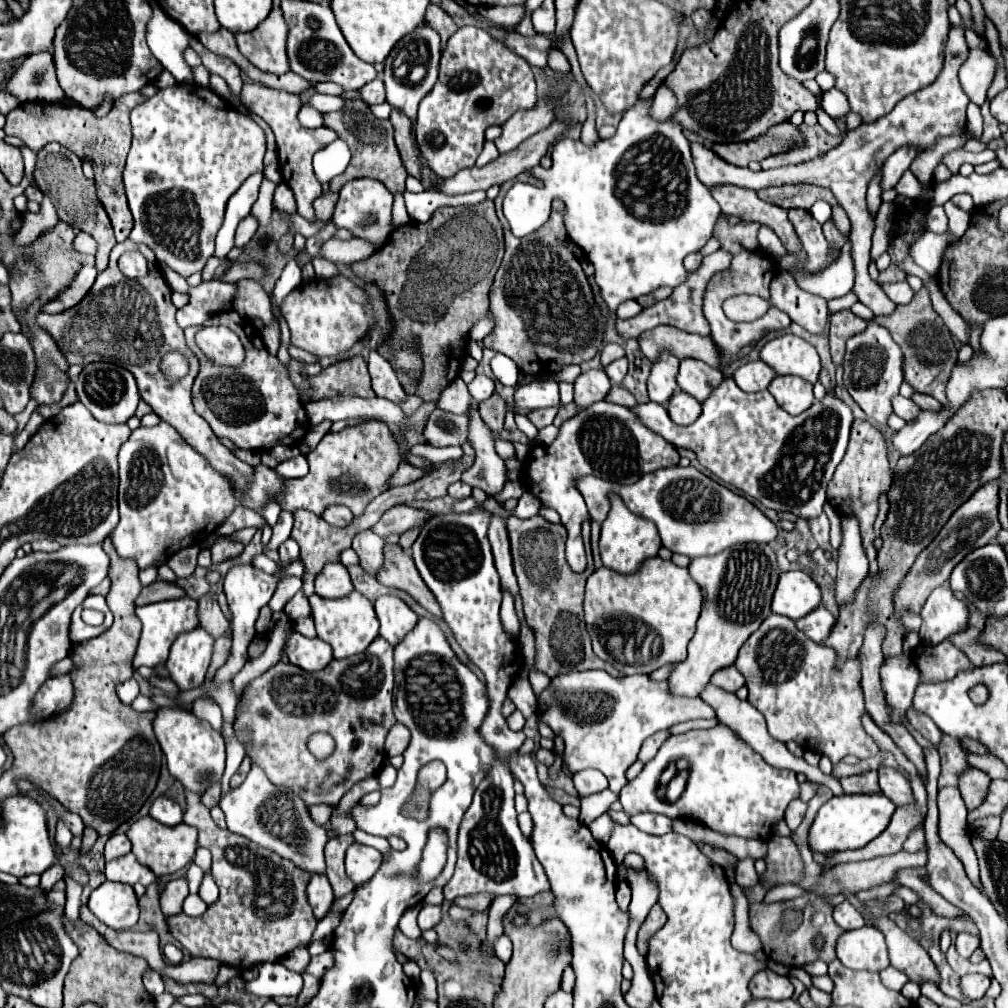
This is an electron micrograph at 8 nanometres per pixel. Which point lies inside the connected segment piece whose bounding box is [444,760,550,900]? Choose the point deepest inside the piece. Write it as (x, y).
(494, 856)

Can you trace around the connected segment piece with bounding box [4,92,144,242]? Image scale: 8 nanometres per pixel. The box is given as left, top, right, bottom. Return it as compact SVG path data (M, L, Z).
M130 92L120 96L114 102L114 108L110 110L108 116L96 118L90 110L80 108L80 106L68 106L68 104L18 104L8 116L6 116L6 126L4 132L8 136L20 138L30 150L38 152L42 144L48 142L58 142L64 144L68 150L72 150L78 158L84 162L90 162L94 168L94 180L98 184L98 200L102 200L106 214L112 222L114 234L118 242L124 242L134 226L126 194L124 194L124 184L122 184L122 170L124 170L124 160L130 150L130 110L136 108L140 102L144 102L144 96L138 92Z

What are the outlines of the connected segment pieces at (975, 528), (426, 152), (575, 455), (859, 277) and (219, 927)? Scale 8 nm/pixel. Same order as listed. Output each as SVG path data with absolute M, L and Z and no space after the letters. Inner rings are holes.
M992 480L992 482L984 484L982 488L978 488L974 492L974 496L950 516L950 520L944 524L944 528L938 532L938 536L930 542L930 546L920 552L920 556L916 558L914 566L910 568L906 580L902 580L900 590L894 596L894 606L896 606L898 618L900 618L902 608L908 608L912 612L920 612L928 594L936 586L942 586L948 582L950 572L954 570L954 566L958 562L962 562L964 556L968 556L974 548L982 548L982 546L990 544L996 538L996 534L1002 530L1000 520L998 520L998 502L1000 502L998 480Z
M462 26L450 36L442 52L438 82L418 106L415 119L418 148L426 164L440 178L454 176L456 172L474 166L478 154L482 152L484 130L488 126L502 126L514 112L532 108L534 104L536 82L530 64L510 52L500 40L492 38L484 28ZM488 54L490 62L484 64ZM474 74L484 74L484 78L474 80Z
M606 400L588 406L586 410L578 412L574 418L566 420L560 426L560 434L550 446L534 446L526 460L526 488L544 504L554 508L562 516L562 524L568 530L566 540L566 560L574 572L584 572L586 568L586 554L580 536L580 528L584 520L590 520L588 508L580 494L574 492L574 482L582 476L598 476L602 480L618 482L618 484L634 484L644 474L650 474L658 468L676 466L680 460L678 450L666 442L662 436L650 432L632 410L610 404Z
M952 26L948 32L948 44L946 44L946 60L944 68L938 74L938 78L920 90L918 94L910 94L904 100L896 104L896 108L888 114L878 118L876 122L870 124L860 124L860 128L850 130L842 144L830 150L824 156L818 156L812 162L798 164L798 166L784 166L776 170L760 170L752 172L750 168L740 168L734 164L726 164L716 152L706 148L704 144L692 142L692 156L694 156L694 166L698 172L698 180L712 188L718 184L734 184L750 190L760 190L768 186L784 186L784 184L812 184L812 186L822 186L832 190L836 202L846 210L850 222L852 222L852 258L854 258L854 268L856 268L856 282L852 292L856 292L858 300L868 306L874 316L886 316L888 312L894 310L894 302L884 294L884 290L868 276L868 264L870 264L870 238L874 232L874 220L870 218L866 210L866 190L868 182L874 178L874 174L882 168L884 160L896 152L902 146L912 146L918 150L932 148L938 140L938 136L952 136L958 132L958 128L966 126L966 106L968 106L968 96L960 88L958 80L958 68L962 62L968 58L968 46L964 40L964 28Z
M186 792L186 800L188 800L188 810L184 814L184 824L194 826L198 830L198 846L204 846L212 852L212 878L220 886L220 900L212 904L208 912L202 916L190 918L184 912L180 912L176 916L166 918L168 932L178 940L178 944L194 958L196 956L216 958L240 970L262 962L278 962L296 946L308 944L318 924L306 900L306 886L310 874L302 872L296 864L290 864L290 860L282 860L282 856L278 856L276 852L270 852L268 848L262 848L246 840L244 836L218 828L210 816L210 810L200 802L198 794Z

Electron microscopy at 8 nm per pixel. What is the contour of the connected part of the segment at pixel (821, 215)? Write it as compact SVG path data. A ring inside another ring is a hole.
M816 202L812 208L810 208L810 214L818 220L818 224L826 224L830 220L830 204L826 202Z

